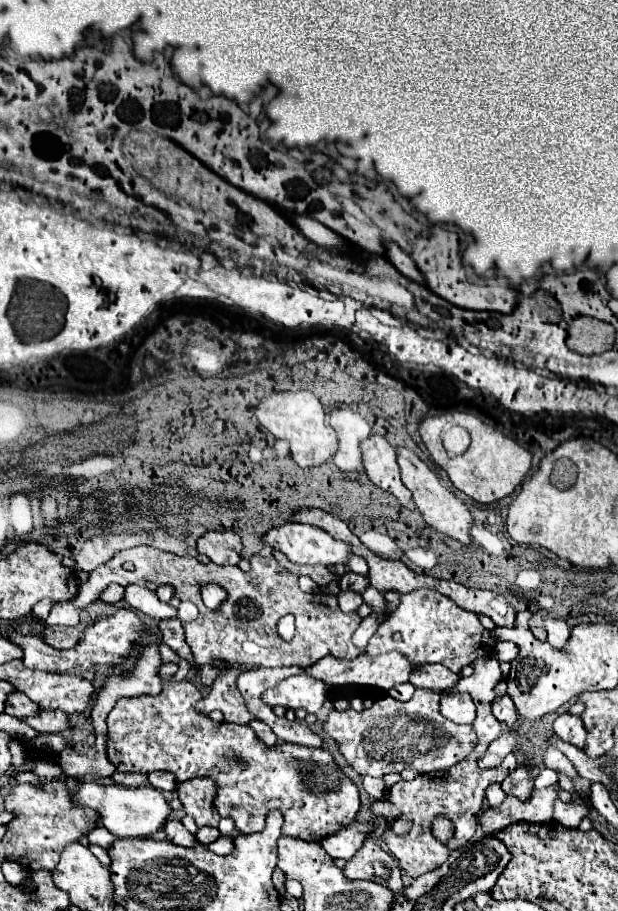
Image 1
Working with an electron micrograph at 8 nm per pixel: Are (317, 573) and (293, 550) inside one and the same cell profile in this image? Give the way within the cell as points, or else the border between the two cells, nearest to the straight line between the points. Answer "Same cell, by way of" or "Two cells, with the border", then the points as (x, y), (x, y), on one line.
Two cells, with the border (270, 549), (279, 550), (290, 562), (295, 562), (296, 564), (329, 567)

